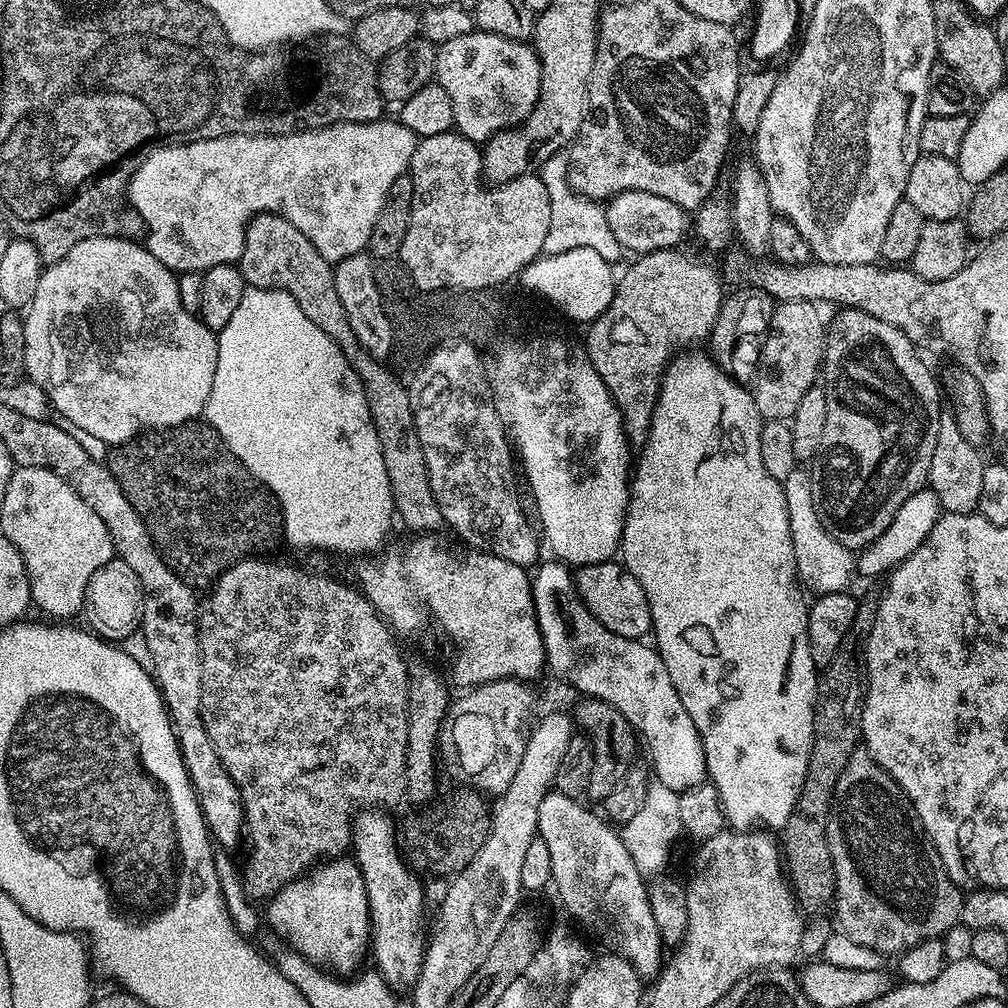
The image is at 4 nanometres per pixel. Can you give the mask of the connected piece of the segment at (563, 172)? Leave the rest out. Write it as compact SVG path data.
M565 153L551 156L539 169L538 175L547 188L551 198L549 233L543 243L545 255L550 253L565 253L566 250L591 248L602 255L608 263L616 264L624 254L610 224L606 221L603 205L588 197L581 196L571 188L568 182L568 158Z

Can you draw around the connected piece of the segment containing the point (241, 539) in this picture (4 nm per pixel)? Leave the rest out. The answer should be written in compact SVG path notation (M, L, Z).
M194 419L189 420L187 424L179 424L173 428L145 431L143 434L135 436L133 440L127 440L125 444L115 445L106 461L106 467L112 472L118 486L122 486L122 494L126 494L130 506L134 506L134 510L138 510L154 546L160 551L160 556L166 562L166 566L181 582L187 584L193 590L211 589L212 585L216 583L216 579L239 560L251 557L253 554L267 553L264 552L267 548L274 547L278 542L281 543L284 530L284 514L280 511L280 503L277 502L276 496L254 474L250 474L248 467L231 452L224 444L224 439L207 422Z

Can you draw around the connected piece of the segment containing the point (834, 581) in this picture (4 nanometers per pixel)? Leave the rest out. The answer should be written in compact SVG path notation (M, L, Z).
M798 466L782 482L786 494L786 514L790 518L790 538L794 542L796 575L809 593L842 592L849 587L852 572L854 576L854 552L842 546L842 542L830 535L821 522L812 493L812 476L809 469L807 472L804 468L807 467Z

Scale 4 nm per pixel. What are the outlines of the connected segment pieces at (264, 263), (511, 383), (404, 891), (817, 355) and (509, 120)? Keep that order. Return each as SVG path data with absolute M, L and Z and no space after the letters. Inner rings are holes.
M257 212L249 220L248 229L244 232L238 267L247 287L278 288L282 292L289 292L294 302L302 306L302 314L306 314L314 326L321 328L342 349L345 358L352 363L352 369L364 383L366 402L370 406L378 442L382 446L382 458L390 478L392 506L399 523L401 520L403 527L408 530L413 525L420 528L434 525L439 517L424 478L424 462L412 431L407 399L400 392L399 385L395 384L389 365L377 357L369 356L350 330L346 310L342 310L342 298L338 298L336 273L330 261L314 250L314 242L310 242L310 238L306 238L306 234L302 234L294 222L286 222L284 216L273 212Z
M568 338L561 344L552 344L552 340L544 340L544 344L516 344L516 348L501 348L495 354L496 361L490 364L492 395L501 420L510 426L519 467L524 467L528 488L536 499L543 539L546 544L548 539L556 555L553 557L565 565L609 563L617 555L628 513L630 445L624 435L622 414L610 390L606 390L606 382L594 370L583 347L572 344Z
M360 810L355 813L352 822L351 847L356 848L354 859L360 867L360 873L368 895L368 919L370 921L370 956L376 959L375 971L393 990L411 989L420 976L420 967L424 961L426 947L426 928L424 932L424 888L415 871L406 863L398 843L398 828L384 810Z
M785 300L775 305L772 324L768 327L768 335L764 337L756 379L750 388L761 421L791 421L794 410L798 410L798 402L802 402L806 390L810 390L821 375L826 343L826 320L820 317L816 308L819 307L811 300Z
M473 30L458 38L450 38L450 42L436 48L434 80L442 86L442 90L446 90L446 94L450 94L450 102L454 105L455 131L468 140L486 142L505 128L521 124L534 110L540 97L540 60L531 43Z

